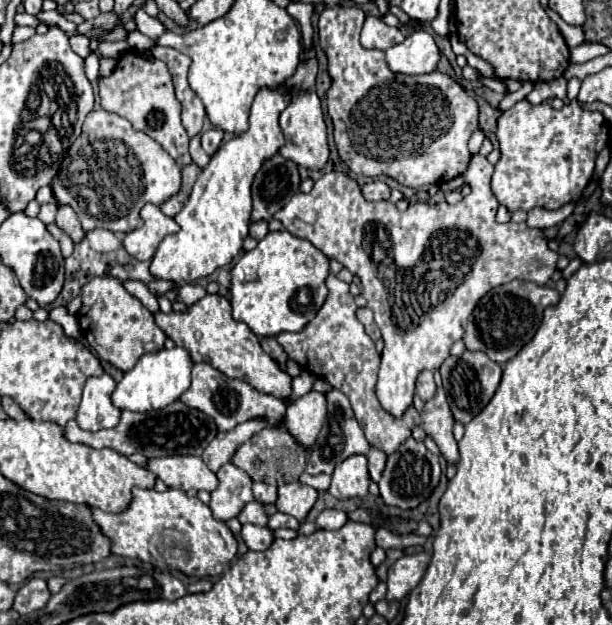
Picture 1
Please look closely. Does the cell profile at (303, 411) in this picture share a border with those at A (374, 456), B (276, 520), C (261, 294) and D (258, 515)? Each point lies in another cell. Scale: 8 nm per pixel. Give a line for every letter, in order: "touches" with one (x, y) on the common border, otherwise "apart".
A: apart
B: apart
C: apart
D: apart

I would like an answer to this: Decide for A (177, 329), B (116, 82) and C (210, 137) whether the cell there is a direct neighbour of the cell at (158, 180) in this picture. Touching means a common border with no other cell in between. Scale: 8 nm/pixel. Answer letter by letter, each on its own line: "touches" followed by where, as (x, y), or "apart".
A: apart
B: touches (141, 131)
C: apart

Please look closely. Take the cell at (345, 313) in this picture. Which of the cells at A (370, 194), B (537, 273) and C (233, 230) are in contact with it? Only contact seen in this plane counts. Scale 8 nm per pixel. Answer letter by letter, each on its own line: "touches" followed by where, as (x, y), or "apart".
A: apart
B: touches (378, 399)
C: apart

